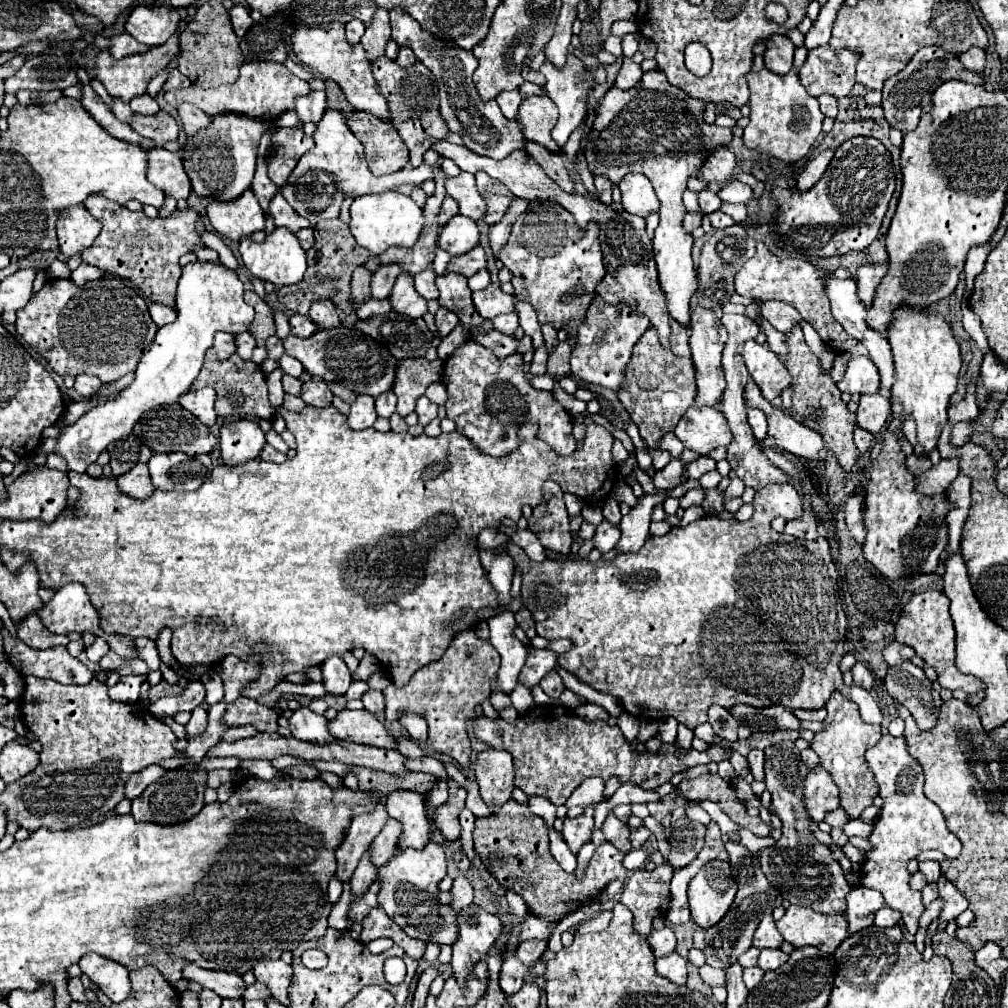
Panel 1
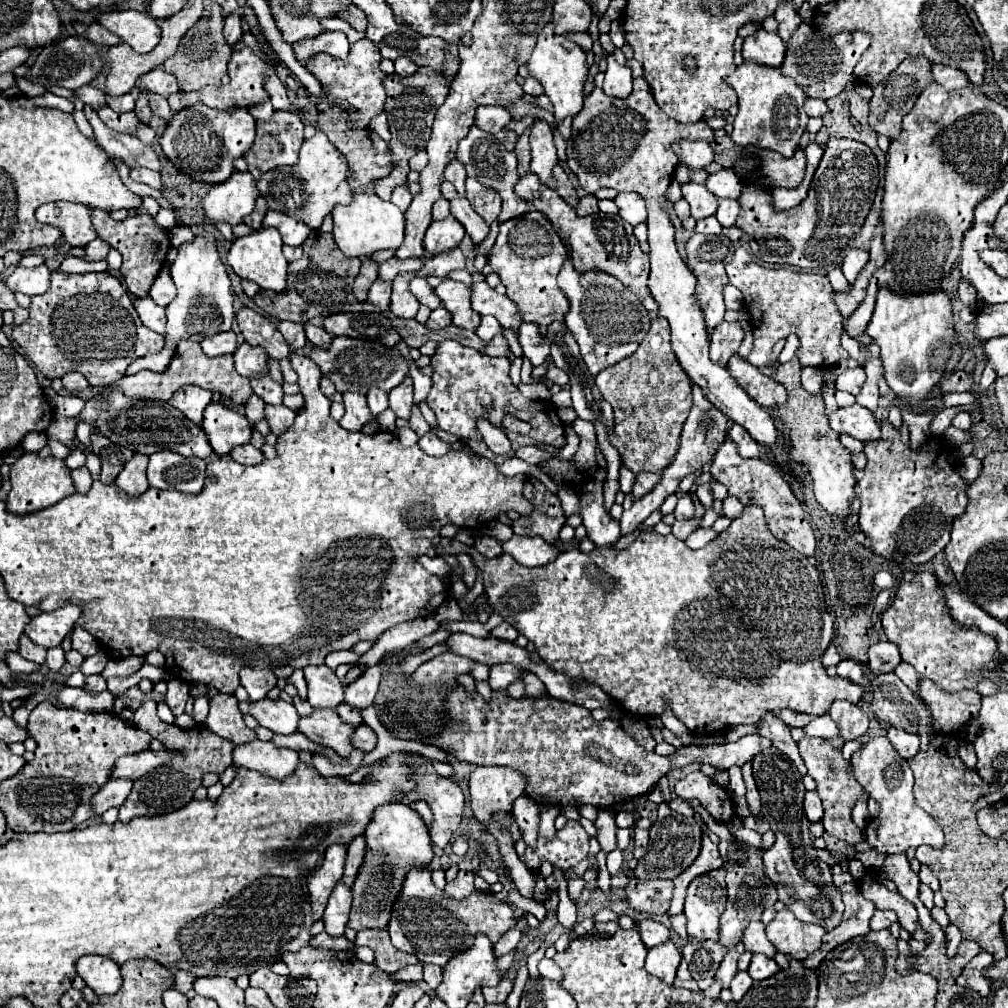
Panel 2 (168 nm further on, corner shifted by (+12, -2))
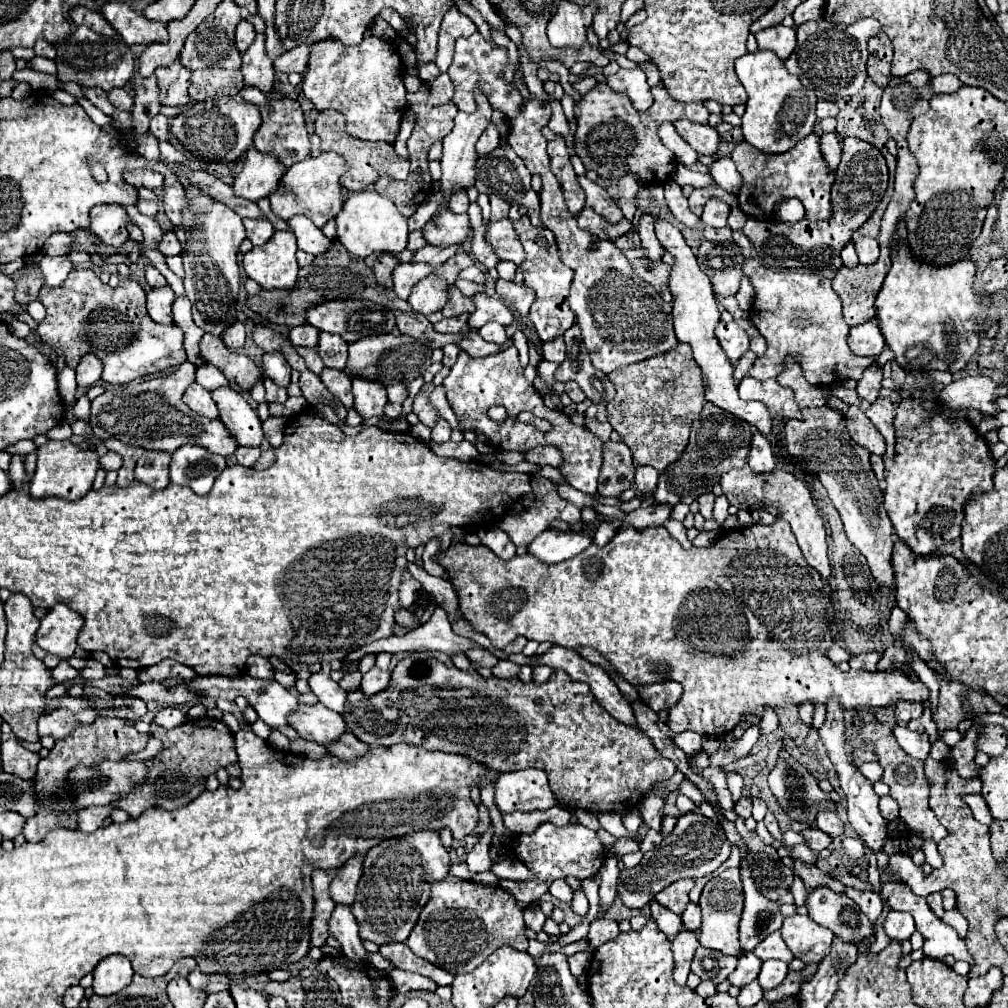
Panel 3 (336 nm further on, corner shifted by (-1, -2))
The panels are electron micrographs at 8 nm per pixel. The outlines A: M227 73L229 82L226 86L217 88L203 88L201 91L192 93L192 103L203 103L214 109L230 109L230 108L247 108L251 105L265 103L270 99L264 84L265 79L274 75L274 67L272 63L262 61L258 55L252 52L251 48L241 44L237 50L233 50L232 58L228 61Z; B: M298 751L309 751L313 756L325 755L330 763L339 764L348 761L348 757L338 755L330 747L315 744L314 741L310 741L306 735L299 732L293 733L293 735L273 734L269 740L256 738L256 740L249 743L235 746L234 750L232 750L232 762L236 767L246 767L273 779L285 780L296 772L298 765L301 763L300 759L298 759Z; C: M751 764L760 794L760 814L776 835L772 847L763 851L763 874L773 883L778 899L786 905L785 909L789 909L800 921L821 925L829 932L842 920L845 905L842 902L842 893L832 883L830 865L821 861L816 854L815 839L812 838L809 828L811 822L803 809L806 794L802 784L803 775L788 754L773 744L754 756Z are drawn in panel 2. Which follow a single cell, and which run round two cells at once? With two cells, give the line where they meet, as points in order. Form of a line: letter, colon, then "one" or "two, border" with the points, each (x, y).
A: one
B: two, border (269, 739), (277, 746), (292, 748), (296, 752)
C: one

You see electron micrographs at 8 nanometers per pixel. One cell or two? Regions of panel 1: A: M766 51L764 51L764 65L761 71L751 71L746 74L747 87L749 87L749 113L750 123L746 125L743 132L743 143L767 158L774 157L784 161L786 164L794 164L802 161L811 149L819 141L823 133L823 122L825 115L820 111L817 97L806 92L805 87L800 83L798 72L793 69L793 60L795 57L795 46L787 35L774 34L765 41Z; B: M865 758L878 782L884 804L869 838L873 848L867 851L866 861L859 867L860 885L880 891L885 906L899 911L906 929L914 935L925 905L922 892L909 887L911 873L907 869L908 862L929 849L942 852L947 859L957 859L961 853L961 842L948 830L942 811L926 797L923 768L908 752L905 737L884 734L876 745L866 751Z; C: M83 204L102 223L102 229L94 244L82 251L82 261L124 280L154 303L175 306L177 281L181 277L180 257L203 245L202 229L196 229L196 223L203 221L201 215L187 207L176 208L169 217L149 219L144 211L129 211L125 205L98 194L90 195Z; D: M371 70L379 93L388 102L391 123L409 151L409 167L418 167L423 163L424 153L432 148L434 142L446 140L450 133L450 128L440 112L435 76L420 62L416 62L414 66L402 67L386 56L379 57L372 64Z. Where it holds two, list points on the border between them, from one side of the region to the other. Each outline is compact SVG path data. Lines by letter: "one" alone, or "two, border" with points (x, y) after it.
A: two, border (765, 66), (778, 74), (783, 74), (792, 67)
B: one
C: one
D: one

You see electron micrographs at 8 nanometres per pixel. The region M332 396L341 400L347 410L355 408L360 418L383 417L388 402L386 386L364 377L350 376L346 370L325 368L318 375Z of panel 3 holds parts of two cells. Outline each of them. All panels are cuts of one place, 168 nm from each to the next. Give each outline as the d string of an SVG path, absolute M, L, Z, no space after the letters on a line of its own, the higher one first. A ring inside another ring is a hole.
M325 368L318 376L328 392L331 392L332 396L337 397L337 400L341 400L342 405L347 410L354 408L352 376L346 370L338 371L337 369Z
M352 376L352 396L354 396L354 408L360 418L365 420L384 416L388 395L383 384L366 380L364 377Z

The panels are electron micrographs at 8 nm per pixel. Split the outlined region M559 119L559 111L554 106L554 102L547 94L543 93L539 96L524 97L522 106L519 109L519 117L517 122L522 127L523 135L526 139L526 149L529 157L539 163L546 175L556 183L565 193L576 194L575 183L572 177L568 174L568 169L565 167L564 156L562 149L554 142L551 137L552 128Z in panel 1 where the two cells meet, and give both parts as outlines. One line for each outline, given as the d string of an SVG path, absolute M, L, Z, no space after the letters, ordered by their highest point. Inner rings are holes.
M547 94L524 97L517 122L522 127L526 142L542 145L547 151L562 152L551 137L552 128L559 119L559 111Z
M526 142L527 153L539 163L546 175L565 193L576 194L575 183L565 167L562 152L550 152L540 144Z

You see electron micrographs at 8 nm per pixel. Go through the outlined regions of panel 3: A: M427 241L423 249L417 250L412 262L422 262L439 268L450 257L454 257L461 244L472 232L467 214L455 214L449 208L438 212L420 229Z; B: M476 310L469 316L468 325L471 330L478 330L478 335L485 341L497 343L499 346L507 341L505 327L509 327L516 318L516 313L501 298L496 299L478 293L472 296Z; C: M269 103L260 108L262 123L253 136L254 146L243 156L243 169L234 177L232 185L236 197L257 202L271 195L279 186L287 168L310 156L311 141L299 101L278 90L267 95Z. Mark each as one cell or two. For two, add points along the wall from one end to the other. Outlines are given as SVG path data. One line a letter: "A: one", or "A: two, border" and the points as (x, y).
A: two, border (428, 244), (439, 246), (459, 245)
B: two, border (504, 327), (498, 322), (490, 321), (477, 329)
C: two, border (253, 147), (262, 152), (270, 152), (286, 168)

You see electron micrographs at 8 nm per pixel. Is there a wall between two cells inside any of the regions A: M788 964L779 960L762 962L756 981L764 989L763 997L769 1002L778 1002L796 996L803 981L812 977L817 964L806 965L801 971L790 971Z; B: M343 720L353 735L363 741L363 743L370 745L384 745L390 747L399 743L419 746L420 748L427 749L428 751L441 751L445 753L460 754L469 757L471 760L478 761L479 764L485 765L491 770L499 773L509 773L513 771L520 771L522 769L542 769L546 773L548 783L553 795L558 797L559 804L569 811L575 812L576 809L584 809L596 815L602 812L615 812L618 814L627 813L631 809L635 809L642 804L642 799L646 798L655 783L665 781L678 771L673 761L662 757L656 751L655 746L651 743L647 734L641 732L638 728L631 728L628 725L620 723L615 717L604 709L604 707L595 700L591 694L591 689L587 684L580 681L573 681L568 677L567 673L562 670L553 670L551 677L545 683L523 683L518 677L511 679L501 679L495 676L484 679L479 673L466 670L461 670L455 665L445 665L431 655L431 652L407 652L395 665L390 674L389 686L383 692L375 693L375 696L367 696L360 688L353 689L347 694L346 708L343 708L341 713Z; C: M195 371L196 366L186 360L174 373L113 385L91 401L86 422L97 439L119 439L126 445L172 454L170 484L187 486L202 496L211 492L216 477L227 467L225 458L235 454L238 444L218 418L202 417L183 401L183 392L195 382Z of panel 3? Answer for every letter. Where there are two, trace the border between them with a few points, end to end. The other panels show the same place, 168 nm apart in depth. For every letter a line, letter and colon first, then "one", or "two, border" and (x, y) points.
A: two, border (789, 970), (782, 983), (764, 990)
B: one
C: two, border (171, 453), (183, 444), (194, 443), (211, 452), (220, 454), (224, 458)

